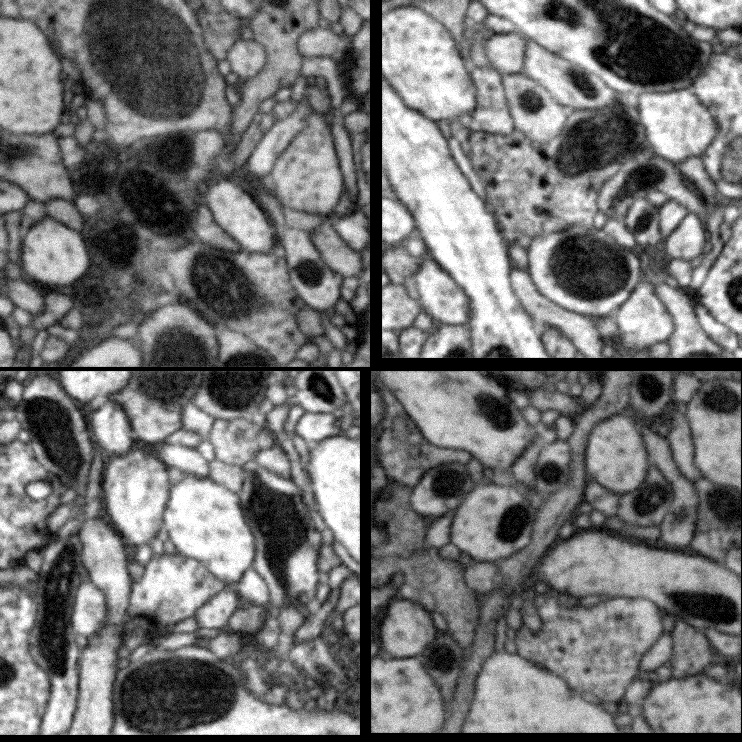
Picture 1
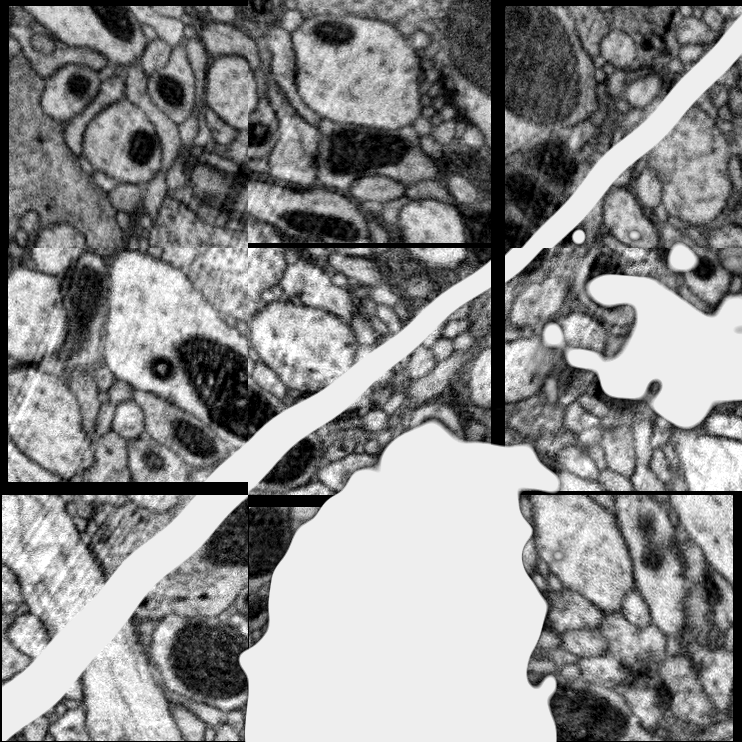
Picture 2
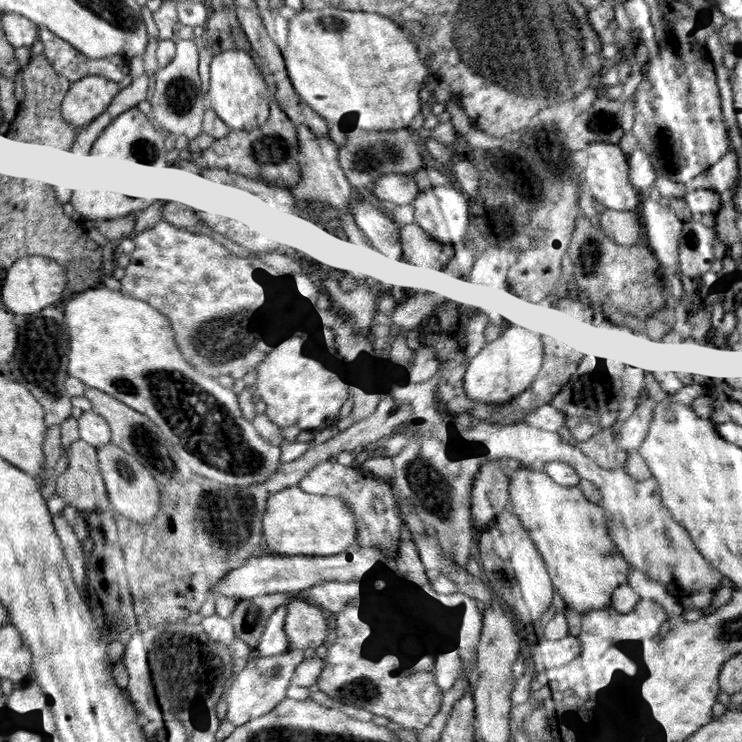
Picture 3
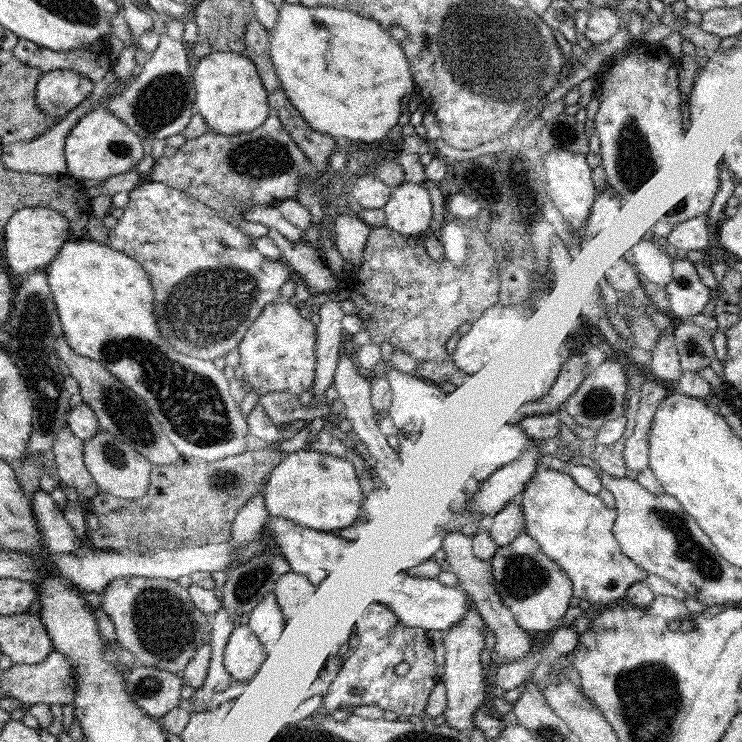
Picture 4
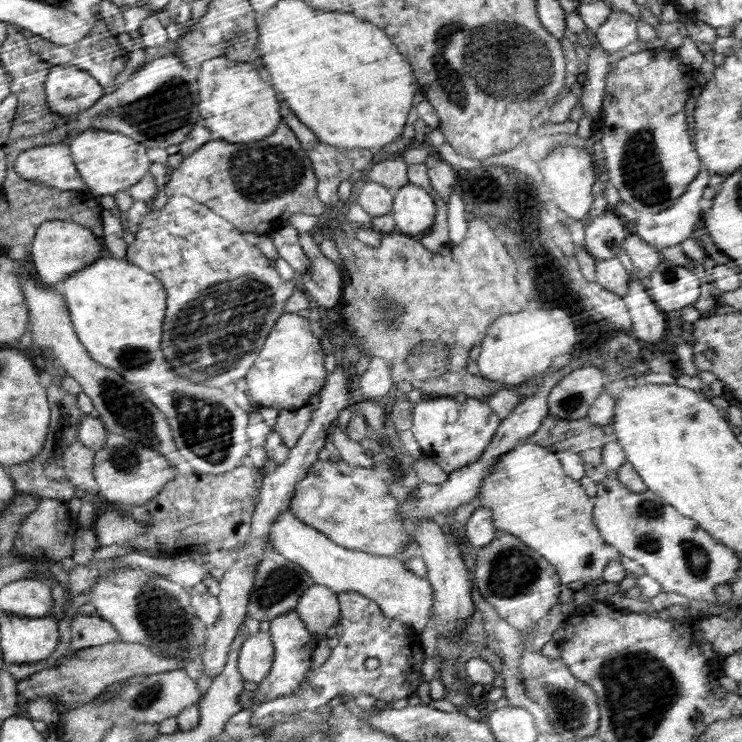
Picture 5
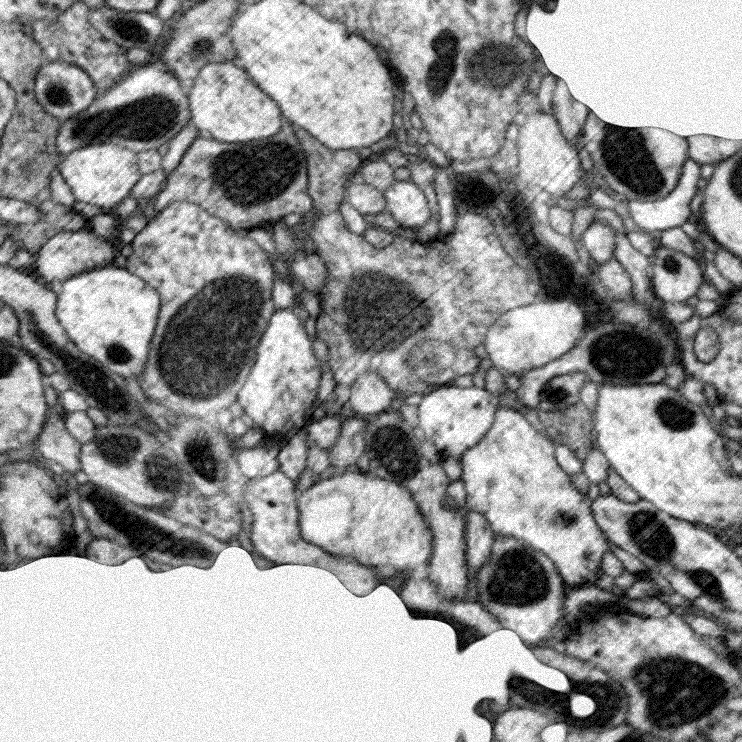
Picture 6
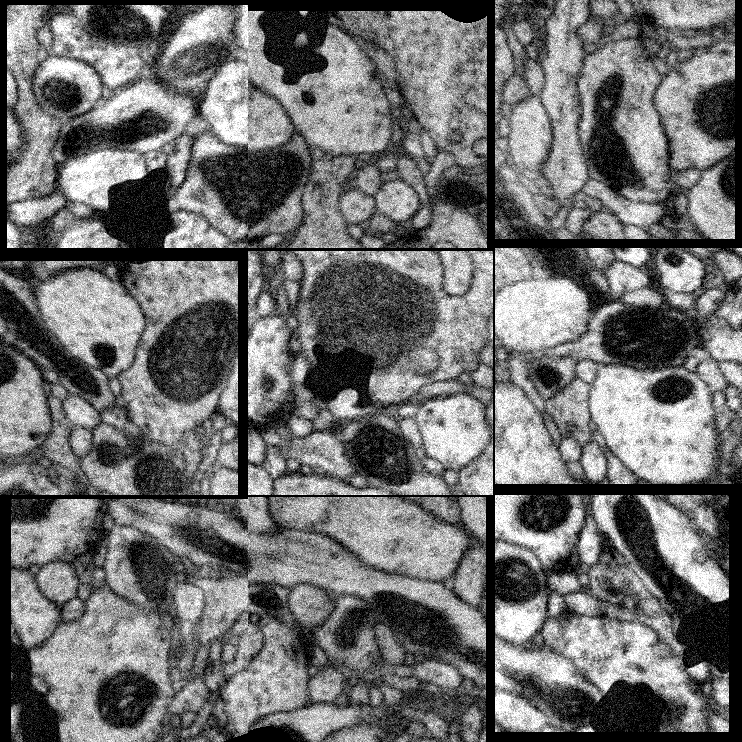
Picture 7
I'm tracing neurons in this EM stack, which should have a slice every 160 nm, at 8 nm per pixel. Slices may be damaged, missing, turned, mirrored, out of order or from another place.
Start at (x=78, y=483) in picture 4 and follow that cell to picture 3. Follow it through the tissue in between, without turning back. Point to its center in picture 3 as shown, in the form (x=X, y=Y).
(x=84, y=484)

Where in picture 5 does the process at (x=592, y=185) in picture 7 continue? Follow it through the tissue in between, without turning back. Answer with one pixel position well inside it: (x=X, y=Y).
(x=669, y=228)

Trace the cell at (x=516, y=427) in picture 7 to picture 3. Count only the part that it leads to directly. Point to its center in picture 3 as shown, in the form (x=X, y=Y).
(x=584, y=567)

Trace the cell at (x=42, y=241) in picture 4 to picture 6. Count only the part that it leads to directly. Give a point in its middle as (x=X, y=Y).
(x=68, y=254)

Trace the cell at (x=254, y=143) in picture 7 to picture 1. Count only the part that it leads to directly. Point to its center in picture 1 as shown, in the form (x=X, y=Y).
(x=616, y=457)

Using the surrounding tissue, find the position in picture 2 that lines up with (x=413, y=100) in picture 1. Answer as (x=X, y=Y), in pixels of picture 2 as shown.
(x=44, y=471)

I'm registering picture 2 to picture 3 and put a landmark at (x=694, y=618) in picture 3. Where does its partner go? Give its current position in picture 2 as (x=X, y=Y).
(x=710, y=630)

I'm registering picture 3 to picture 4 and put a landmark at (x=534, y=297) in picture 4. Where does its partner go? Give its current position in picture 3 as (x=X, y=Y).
(x=561, y=284)

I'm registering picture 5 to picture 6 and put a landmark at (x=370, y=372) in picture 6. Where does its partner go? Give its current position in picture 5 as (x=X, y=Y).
(x=367, y=373)

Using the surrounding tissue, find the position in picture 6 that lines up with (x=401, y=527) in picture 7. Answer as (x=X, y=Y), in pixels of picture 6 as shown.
(x=408, y=521)

